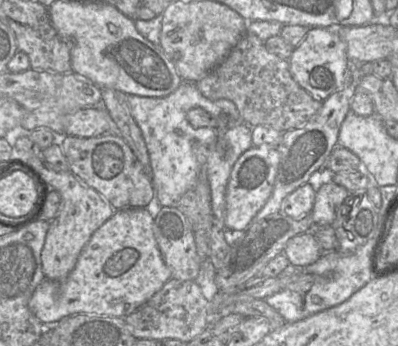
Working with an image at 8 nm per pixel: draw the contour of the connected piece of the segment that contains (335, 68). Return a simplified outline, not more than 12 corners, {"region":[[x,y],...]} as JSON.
{"region":[[343,25],[309,28],[288,59],[292,78],[324,101],[348,66]]}

